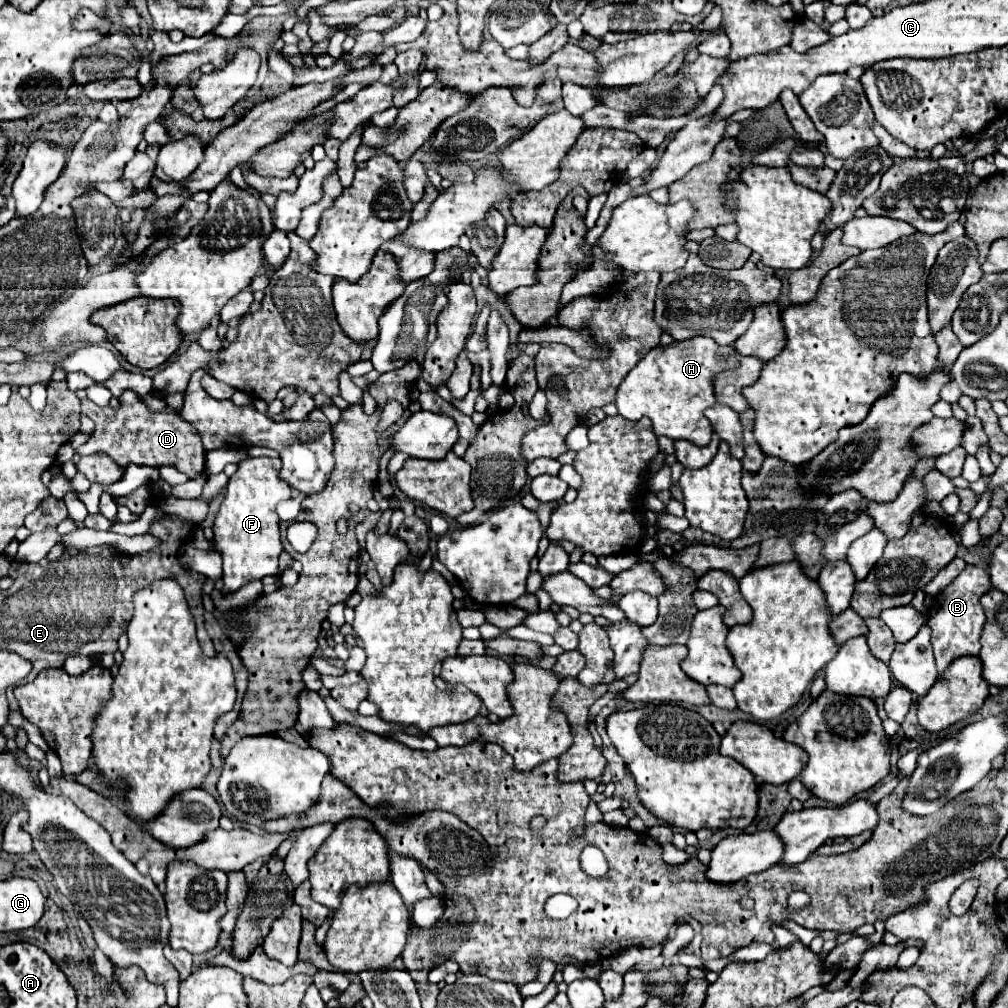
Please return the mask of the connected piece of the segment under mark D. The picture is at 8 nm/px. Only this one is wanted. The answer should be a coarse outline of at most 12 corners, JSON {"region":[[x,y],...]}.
{"region":[[125,389],[119,407],[83,399],[95,421],[81,455],[205,471],[199,433],[169,405]]}

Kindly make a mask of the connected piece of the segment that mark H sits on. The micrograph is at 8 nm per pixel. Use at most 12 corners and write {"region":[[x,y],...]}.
{"region":[[711,337],[657,345],[615,405],[655,435],[707,445],[715,377],[739,365]]}

